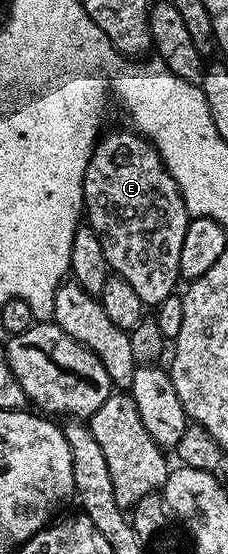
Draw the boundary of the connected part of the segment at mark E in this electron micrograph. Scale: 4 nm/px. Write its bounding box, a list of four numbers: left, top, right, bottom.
[84,130,190,309]

